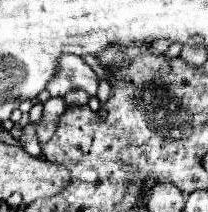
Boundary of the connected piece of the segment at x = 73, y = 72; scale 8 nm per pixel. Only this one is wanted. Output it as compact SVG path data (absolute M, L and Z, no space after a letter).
M64 56L64 60L60 60L60 72L46 90L52 98L62 98L70 90L84 90L92 98L98 92L98 84L98 74L80 56Z

